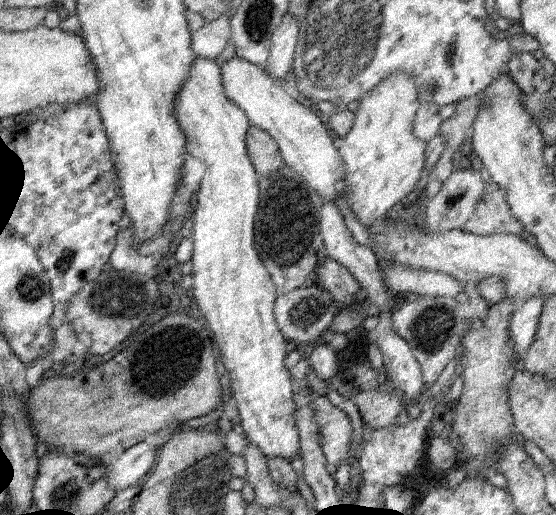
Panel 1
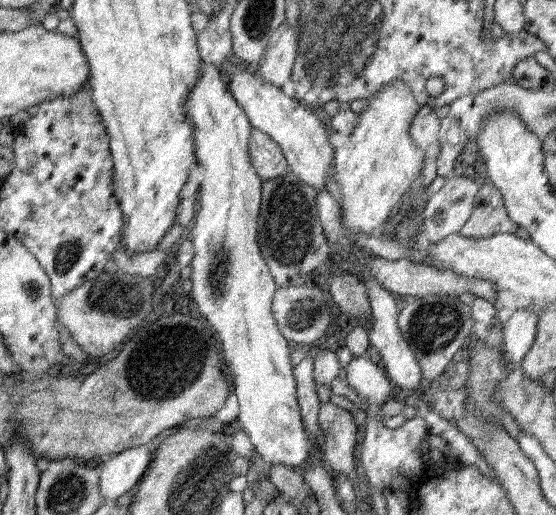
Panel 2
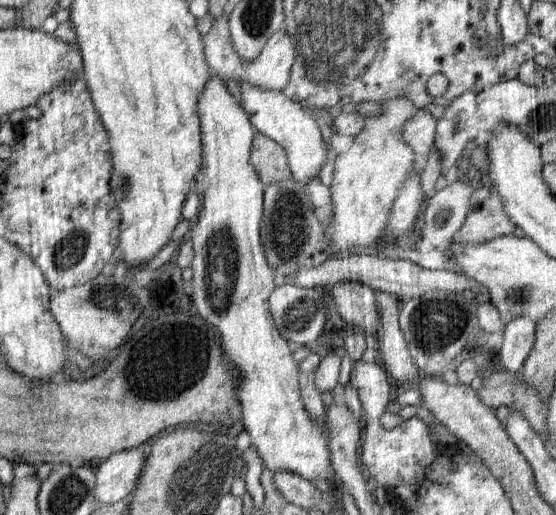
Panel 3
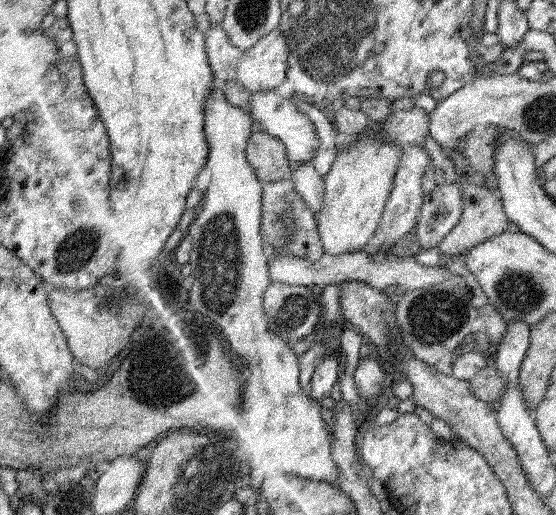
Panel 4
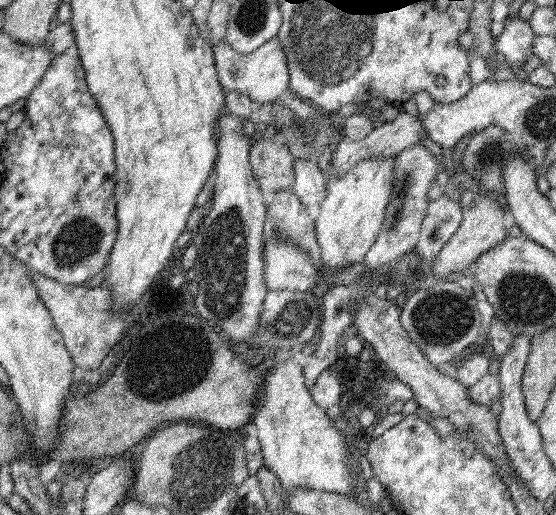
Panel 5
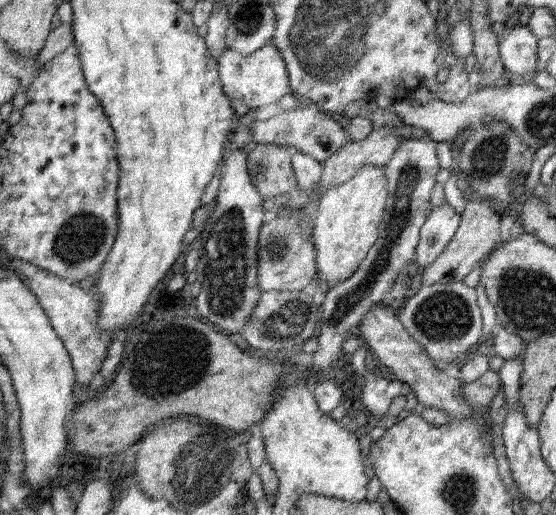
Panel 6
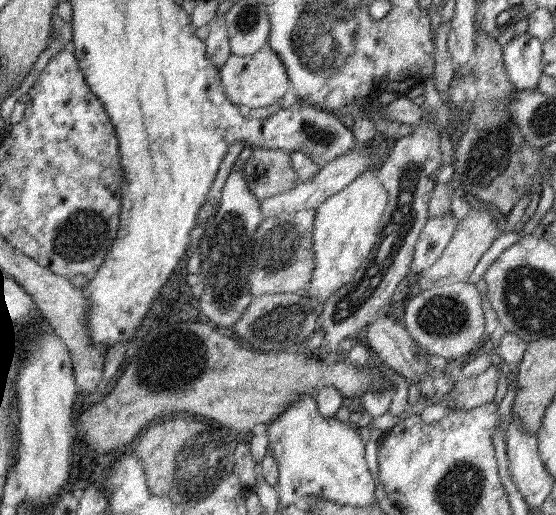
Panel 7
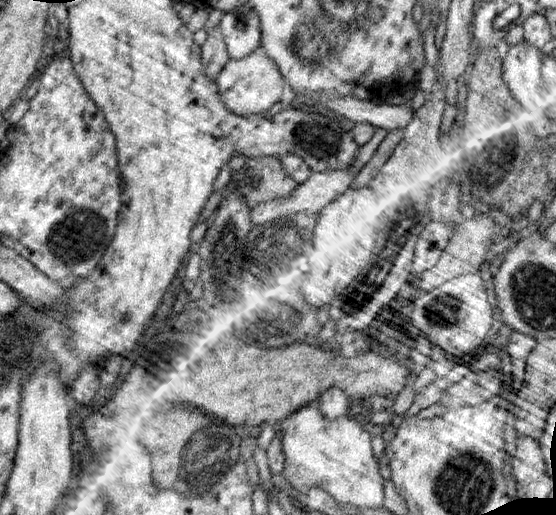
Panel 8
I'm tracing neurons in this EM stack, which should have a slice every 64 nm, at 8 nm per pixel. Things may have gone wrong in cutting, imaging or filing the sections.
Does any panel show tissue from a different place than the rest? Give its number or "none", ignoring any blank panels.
none

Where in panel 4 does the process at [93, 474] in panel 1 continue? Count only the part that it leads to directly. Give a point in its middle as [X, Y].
[71, 508]

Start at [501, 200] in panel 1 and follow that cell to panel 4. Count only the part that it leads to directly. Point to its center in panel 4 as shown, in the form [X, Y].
[483, 217]

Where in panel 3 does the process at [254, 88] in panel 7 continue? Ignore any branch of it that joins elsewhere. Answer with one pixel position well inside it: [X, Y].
[271, 71]

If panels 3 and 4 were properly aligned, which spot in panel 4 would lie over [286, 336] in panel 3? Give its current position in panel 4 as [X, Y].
[283, 331]

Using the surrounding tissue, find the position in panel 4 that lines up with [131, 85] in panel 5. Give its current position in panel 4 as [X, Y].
[128, 80]

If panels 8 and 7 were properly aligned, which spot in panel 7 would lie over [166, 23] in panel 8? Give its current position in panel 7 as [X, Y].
[170, 19]

